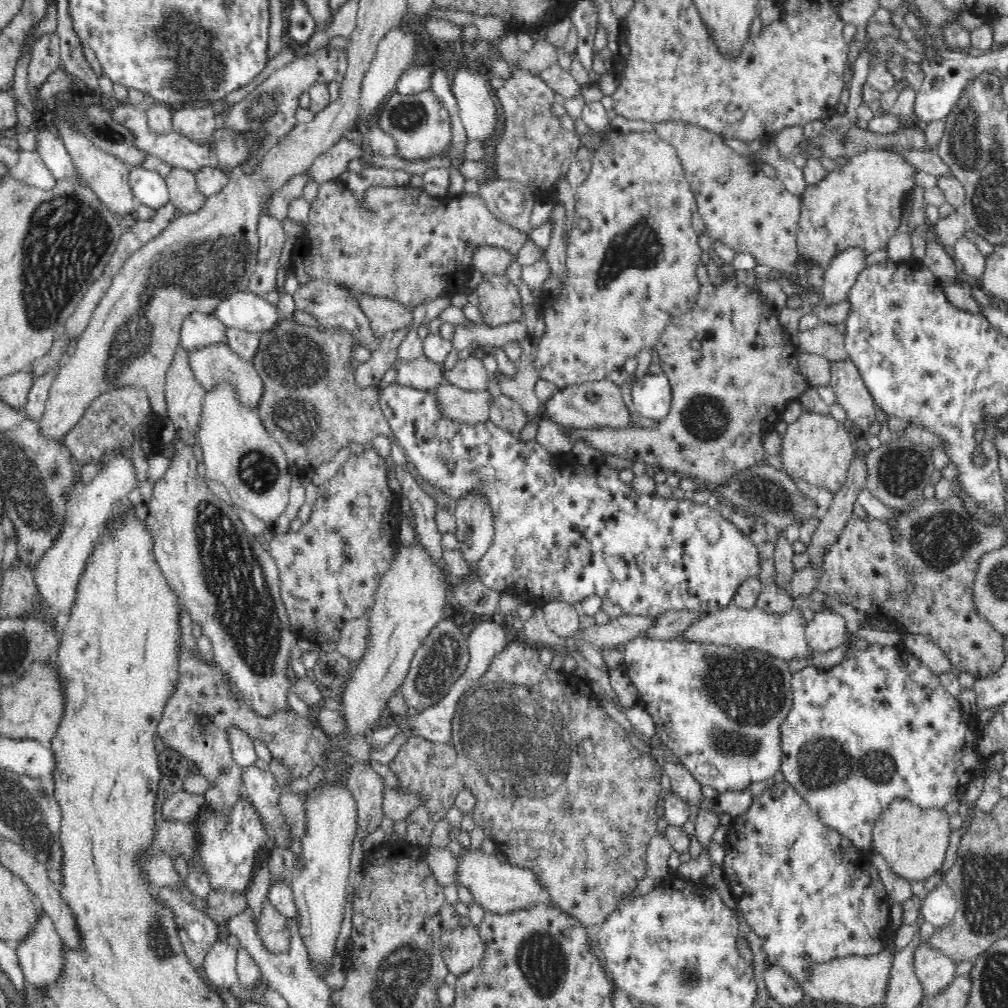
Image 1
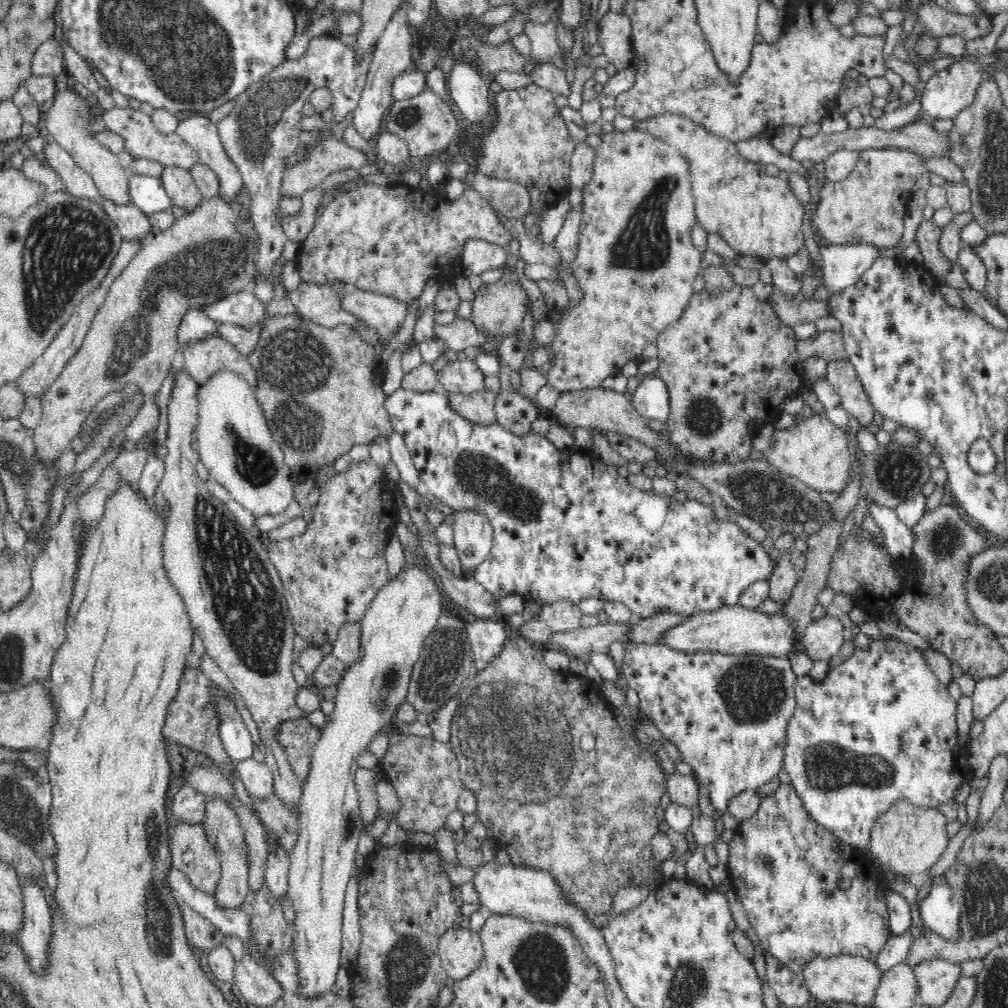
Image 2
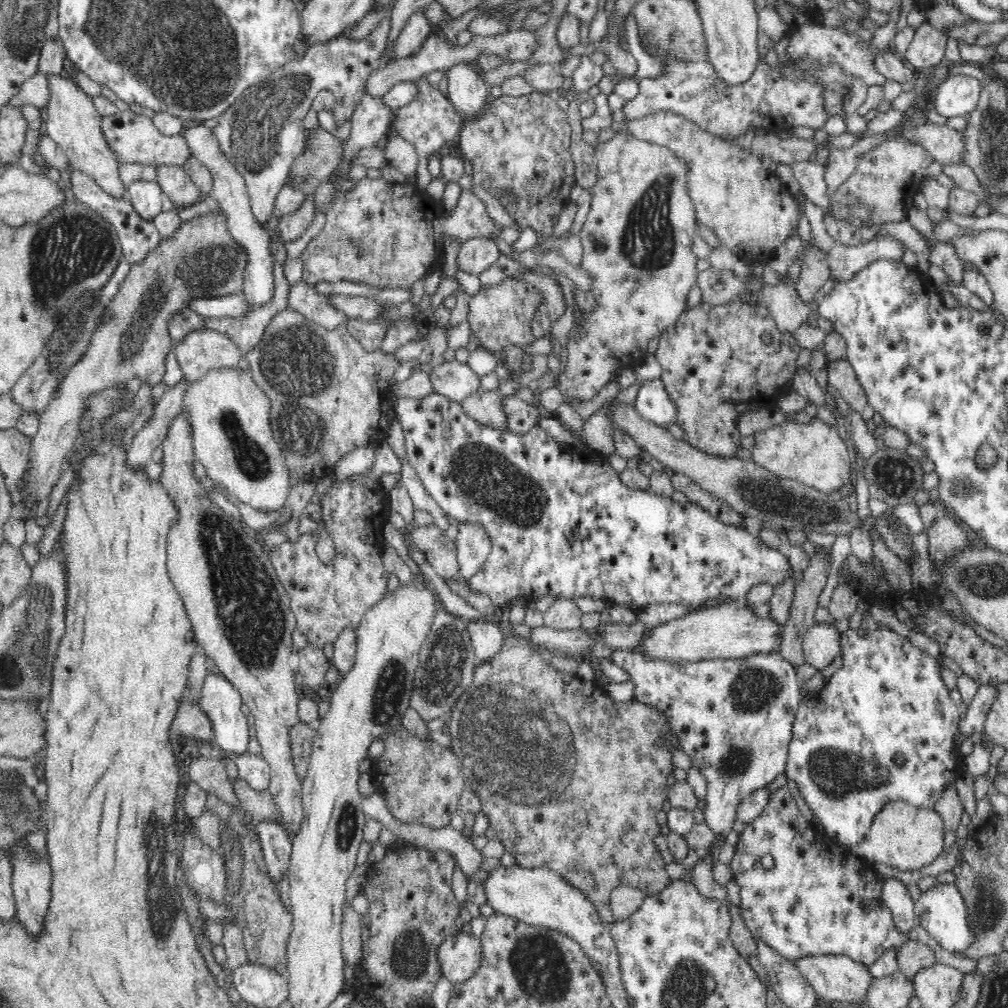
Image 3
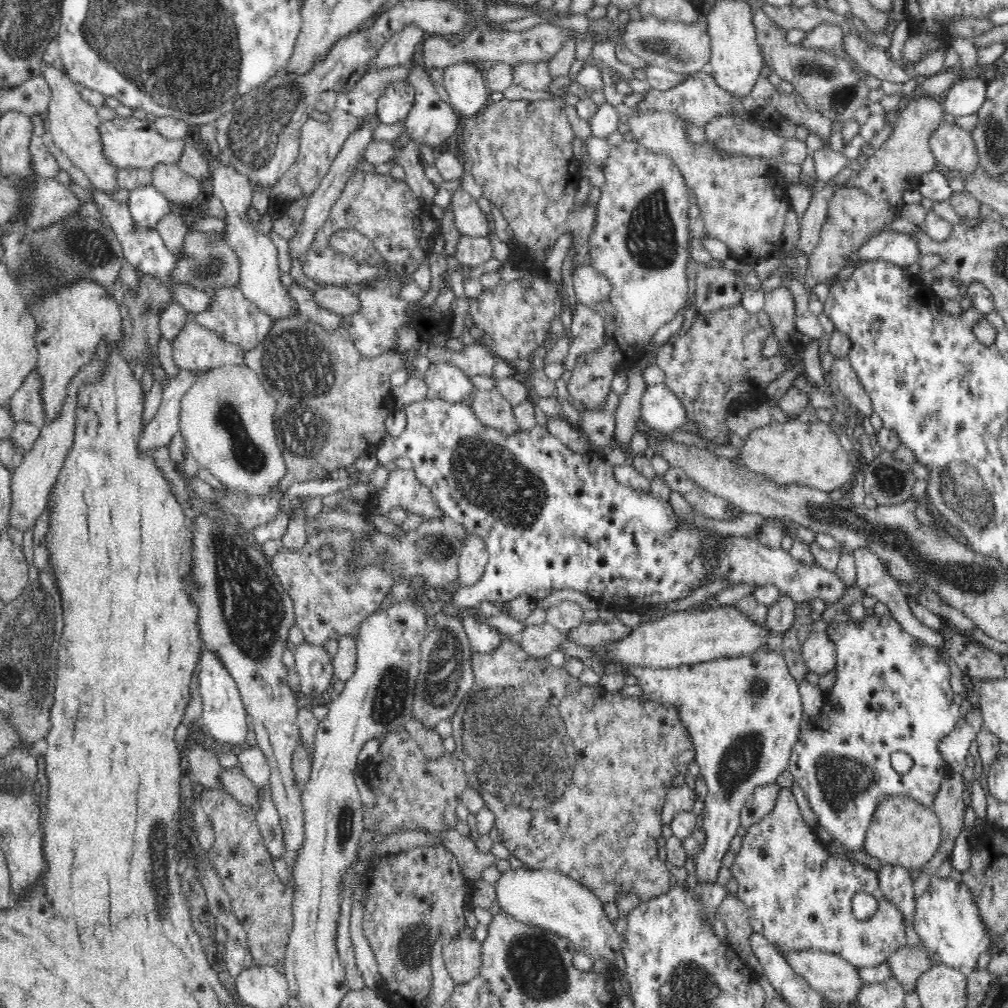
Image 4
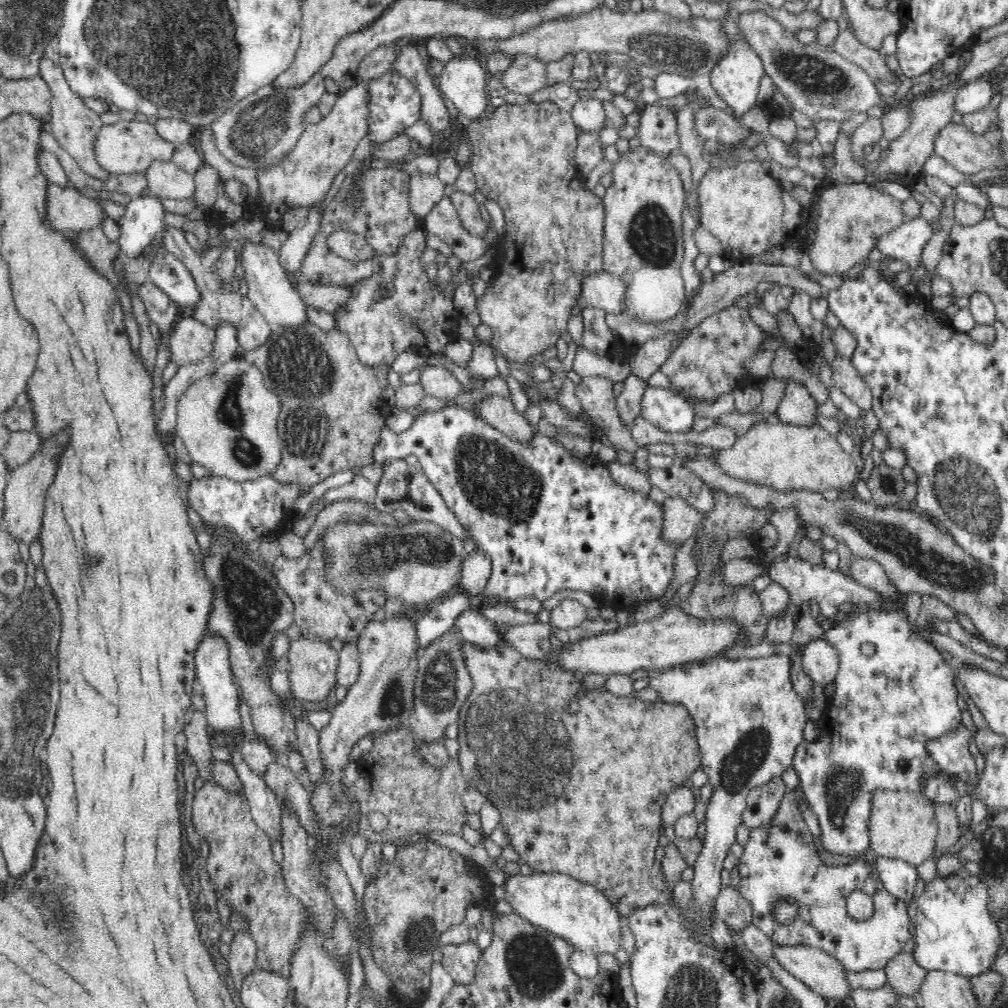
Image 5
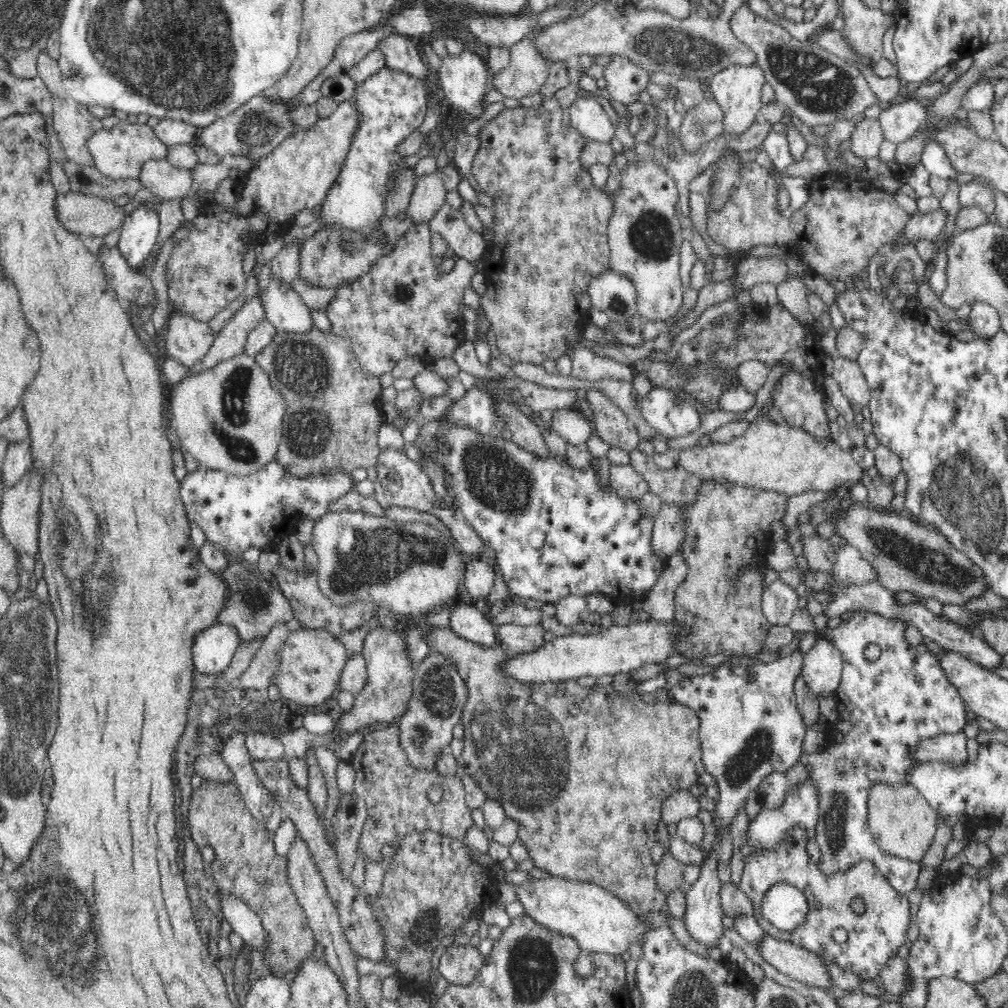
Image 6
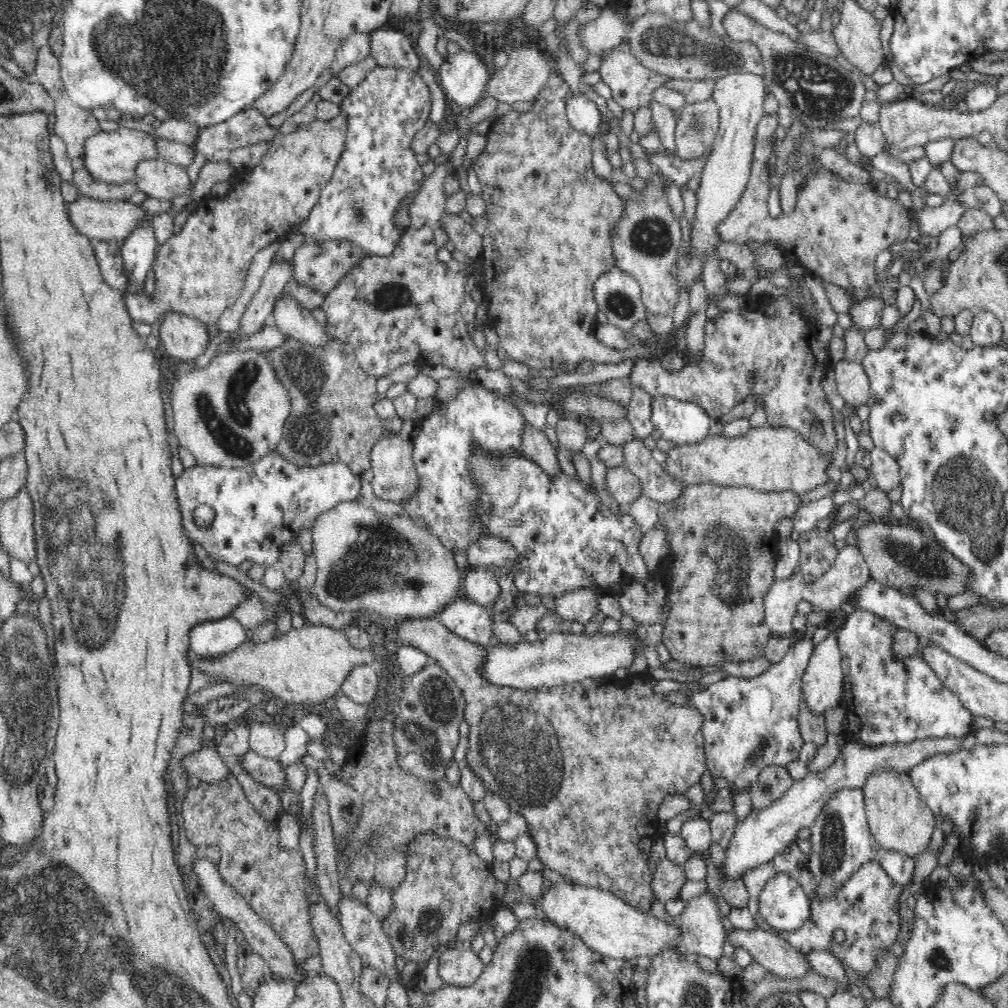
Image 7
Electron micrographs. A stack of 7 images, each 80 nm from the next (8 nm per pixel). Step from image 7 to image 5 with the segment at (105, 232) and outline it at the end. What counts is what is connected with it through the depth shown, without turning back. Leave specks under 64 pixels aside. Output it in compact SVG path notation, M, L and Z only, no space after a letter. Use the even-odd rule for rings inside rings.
M50 182L46 195L45 222L69 237L90 228L102 228L109 217L96 199L69 186L61 189Z

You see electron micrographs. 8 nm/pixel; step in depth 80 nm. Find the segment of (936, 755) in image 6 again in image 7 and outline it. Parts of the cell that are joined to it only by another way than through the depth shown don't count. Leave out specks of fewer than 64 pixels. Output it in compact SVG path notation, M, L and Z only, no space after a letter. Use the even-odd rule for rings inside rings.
M954 736L942 738L932 737L910 743L882 744L881 747L866 747L863 743L849 742L849 740L846 740L846 744L842 746L842 752L840 752L841 756L837 760L834 760L831 766L828 766L822 772L810 771L806 778L800 780L800 782L794 781L790 790L782 798L776 800L770 807L761 809L760 811L757 809L752 810L750 814L746 815L744 820L737 824L728 847L724 849L722 863L715 868L719 881L724 886L724 884L738 877L742 877L746 871L778 856L778 853L788 848L792 842L796 841L797 837L805 834L814 825L816 818L818 818L817 816L822 813L822 808L826 808L826 805L830 802L831 796L834 796L834 793L842 792L842 788L862 788L864 782L869 778L868 774L876 772L878 768L893 768L893 770L899 770L902 773L910 773L914 766L918 766L925 759L936 755L936 752L942 754L942 752L959 750L961 748L960 739L961 737Z

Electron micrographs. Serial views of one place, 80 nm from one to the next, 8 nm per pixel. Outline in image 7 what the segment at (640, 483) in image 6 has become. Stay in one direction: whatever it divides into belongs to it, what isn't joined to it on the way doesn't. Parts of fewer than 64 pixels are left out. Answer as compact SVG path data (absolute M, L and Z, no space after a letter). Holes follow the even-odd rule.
M624 466L606 468L605 486L610 496L623 507L629 506L641 495L638 477Z

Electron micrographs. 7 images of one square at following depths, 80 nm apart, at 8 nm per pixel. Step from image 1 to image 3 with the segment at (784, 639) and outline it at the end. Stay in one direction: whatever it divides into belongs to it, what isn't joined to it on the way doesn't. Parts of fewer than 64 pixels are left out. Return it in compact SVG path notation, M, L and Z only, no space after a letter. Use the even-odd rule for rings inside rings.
M723 604L716 608L702 609L672 619L659 626L645 628L642 642L630 648L640 655L650 655L654 659L676 661L701 661L712 658L740 658L757 653L774 652L781 644L781 628L774 619L759 617L744 605Z

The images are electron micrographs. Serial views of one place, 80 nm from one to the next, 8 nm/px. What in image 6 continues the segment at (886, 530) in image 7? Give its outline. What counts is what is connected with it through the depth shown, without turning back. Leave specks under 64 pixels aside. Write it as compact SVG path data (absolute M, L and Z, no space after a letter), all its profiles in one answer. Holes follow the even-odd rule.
M852 502L846 516L836 524L836 532L848 540L848 545L860 550L874 568L876 580L894 593L908 590L920 594L920 598L936 596L941 603L960 605L988 590L985 573L952 547L942 533L928 524L916 524L912 518L904 518L904 514L886 514L886 510L876 512L860 506L860 502Z

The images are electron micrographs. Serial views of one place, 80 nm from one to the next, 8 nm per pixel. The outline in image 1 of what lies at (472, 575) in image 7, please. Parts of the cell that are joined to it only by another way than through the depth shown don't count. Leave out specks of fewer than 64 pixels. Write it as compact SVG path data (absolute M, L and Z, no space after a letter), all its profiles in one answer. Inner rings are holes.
M480 493L466 495L457 502L454 518L457 550L469 564L479 563L495 535L494 514L488 505L488 499Z

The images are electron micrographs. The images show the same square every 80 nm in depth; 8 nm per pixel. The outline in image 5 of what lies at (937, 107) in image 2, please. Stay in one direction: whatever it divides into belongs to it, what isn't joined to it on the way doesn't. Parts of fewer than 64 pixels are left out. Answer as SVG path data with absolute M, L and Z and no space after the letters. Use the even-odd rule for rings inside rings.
M981 78L964 86L954 100L955 112L966 114L982 110L990 104L993 95L993 78Z

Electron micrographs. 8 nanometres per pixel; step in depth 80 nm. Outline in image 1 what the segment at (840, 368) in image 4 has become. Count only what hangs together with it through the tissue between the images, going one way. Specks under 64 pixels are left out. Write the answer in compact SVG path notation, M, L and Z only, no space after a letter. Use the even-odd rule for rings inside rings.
M852 361L832 362L830 367L830 383L837 402L846 411L847 420L858 424L859 430L865 433L875 422L876 408L872 394Z

